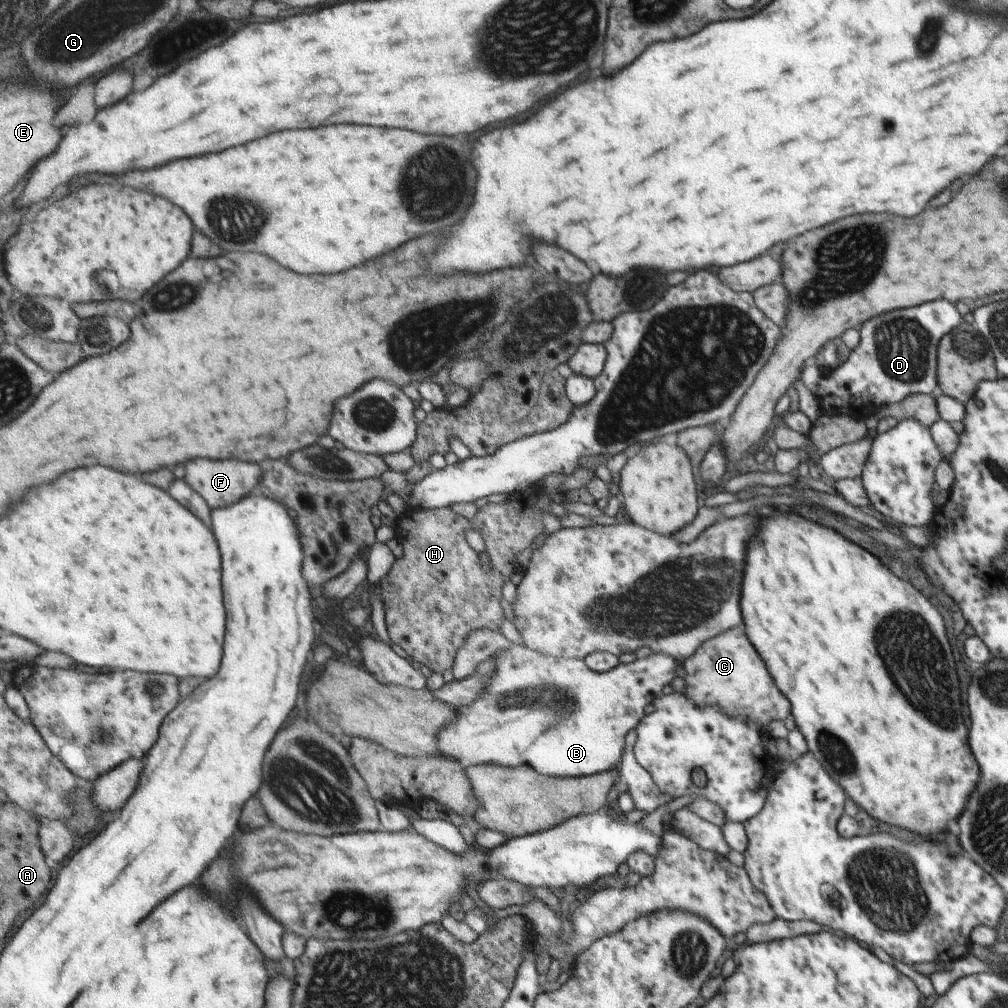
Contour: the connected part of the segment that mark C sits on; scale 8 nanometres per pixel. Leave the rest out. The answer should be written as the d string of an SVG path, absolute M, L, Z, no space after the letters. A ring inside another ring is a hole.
M743 625L732 627L711 639L707 639L694 655L682 661L682 666L686 672L686 677L683 678L685 682L684 695L701 709L712 707L722 710L728 717L754 721L760 724L761 730L767 729L772 720L792 720L792 701L789 701L780 692L774 678L768 672L766 662L748 640Z

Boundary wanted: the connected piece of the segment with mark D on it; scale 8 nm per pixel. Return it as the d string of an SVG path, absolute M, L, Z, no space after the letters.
M946 300L926 302L916 308L888 312L860 326L860 341L848 359L836 368L826 368L815 397L823 414L848 415L864 420L879 407L902 402L908 395L938 392L937 348L943 336L960 324L962 316Z

